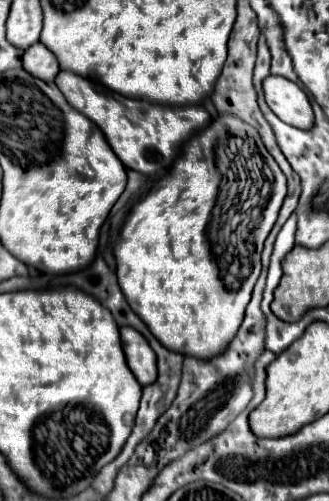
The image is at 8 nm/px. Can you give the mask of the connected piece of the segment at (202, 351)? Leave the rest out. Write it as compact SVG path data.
M219 115L217 119L211 121L207 129L199 131L187 141L187 145L183 147L183 153L171 167L171 171L159 181L159 185L147 193L143 200L135 204L131 213L125 217L125 223L121 227L119 239L113 249L113 255L117 261L117 279L119 279L119 287L123 295L127 297L127 303L131 305L131 309L135 309L135 313L139 313L139 317L143 317L143 323L151 329L151 333L161 345L167 345L167 349L175 349L175 353L183 353L199 361L207 361L207 357L215 357L215 353L223 353L223 349L227 349L227 345L235 339L235 333L239 331L239 325L245 317L245 307L251 301L251 291L261 271L263 241L277 219L285 193L287 193L285 175L275 163L275 159L263 147L259 133L251 125L237 119L235 115Z

